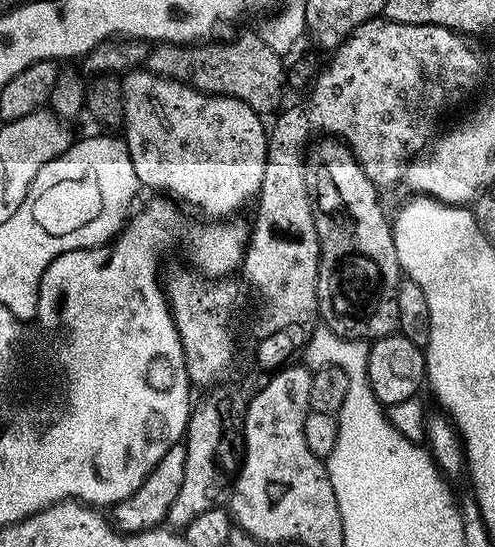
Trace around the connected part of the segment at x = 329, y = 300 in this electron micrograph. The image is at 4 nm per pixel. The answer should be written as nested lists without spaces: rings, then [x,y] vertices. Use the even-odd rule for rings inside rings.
[[[333,137],[319,138],[317,142],[307,150],[304,156],[304,185],[306,186],[308,197],[310,198],[310,206],[314,208],[314,224],[316,225],[316,233],[320,241],[317,314],[320,316],[321,322],[332,333],[336,333],[345,339],[373,341],[385,335],[395,334],[395,332],[398,331],[396,297],[398,296],[398,284],[402,282],[404,272],[396,257],[396,245],[394,244],[394,233],[391,220],[388,218],[388,215],[386,219],[385,213],[382,212],[381,205],[378,204],[378,194],[380,194],[379,188],[368,176],[366,176],[361,165],[358,163],[358,159],[355,158],[353,151],[351,151],[342,140]]]

